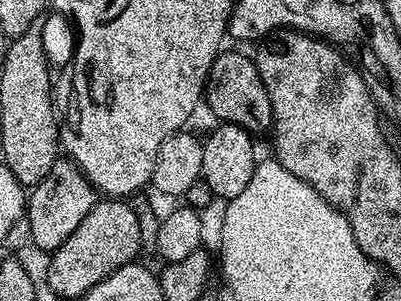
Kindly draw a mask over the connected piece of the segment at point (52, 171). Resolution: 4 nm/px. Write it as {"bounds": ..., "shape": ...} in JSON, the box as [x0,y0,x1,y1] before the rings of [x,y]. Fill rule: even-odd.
{"bounds":[25,160,97,251],"shape":[[[56,160],[49,168],[49,176],[45,176],[45,180],[41,180],[34,186],[27,200],[25,226],[31,229],[29,242],[41,250],[55,251],[61,244],[65,244],[65,240],[69,236],[73,236],[77,224],[81,224],[81,220],[85,220],[85,216],[89,216],[89,212],[94,208],[96,201],[97,191],[91,185],[90,180],[83,175],[81,168],[70,160]]]}

